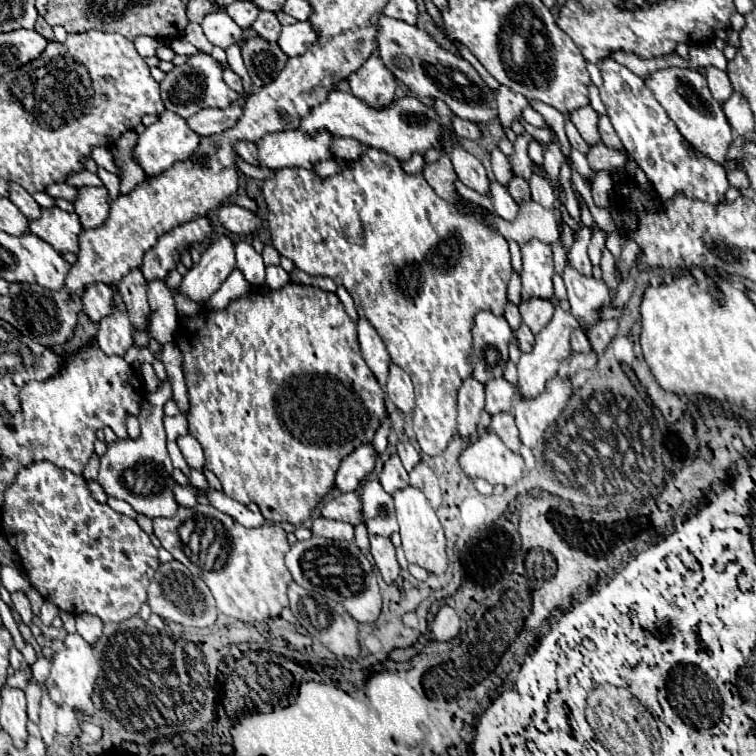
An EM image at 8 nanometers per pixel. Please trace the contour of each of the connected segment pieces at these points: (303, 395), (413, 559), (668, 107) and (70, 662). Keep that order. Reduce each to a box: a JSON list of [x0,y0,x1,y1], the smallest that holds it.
[[175,283,387,525],[393,487,447,575],[645,69,733,163],[45,633,101,715]]

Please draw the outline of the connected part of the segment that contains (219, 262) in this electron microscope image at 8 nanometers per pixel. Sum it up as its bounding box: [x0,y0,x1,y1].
[177,237,235,301]

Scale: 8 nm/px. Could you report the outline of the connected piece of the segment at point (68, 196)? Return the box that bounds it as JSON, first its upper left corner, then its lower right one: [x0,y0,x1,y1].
[47,183,79,203]

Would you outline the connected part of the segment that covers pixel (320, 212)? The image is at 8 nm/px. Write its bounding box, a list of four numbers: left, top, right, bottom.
[263,149,513,457]

